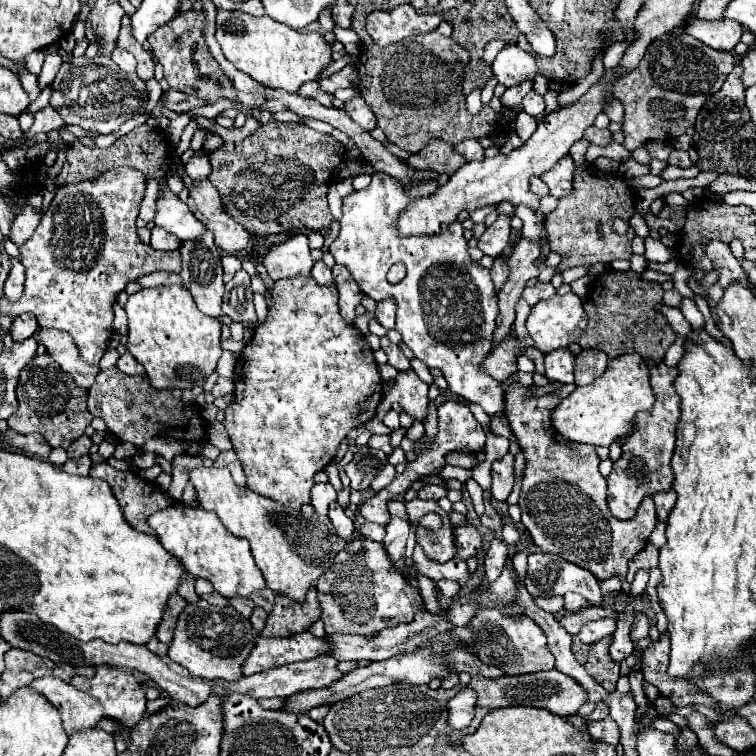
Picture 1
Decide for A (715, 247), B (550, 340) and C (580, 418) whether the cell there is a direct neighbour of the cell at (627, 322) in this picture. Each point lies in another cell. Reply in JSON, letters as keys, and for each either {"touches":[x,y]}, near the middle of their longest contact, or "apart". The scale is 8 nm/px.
{"A":"apart","B":{"touches":[587,323]},"C":{"touches":[632,352]}}

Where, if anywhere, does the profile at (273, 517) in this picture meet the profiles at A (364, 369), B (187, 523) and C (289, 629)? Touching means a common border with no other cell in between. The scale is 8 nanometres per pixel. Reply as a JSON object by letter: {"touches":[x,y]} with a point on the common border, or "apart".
{"A":{"touches":[271,499]},"B":{"touches":[240,537]},"C":{"touches":[295,599]}}

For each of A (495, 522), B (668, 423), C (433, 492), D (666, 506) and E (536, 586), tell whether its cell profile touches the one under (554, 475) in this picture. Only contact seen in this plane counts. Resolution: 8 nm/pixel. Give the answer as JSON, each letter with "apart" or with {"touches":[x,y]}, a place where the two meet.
{"A":"apart","B":{"touches":[616,516]},"C":"apart","D":{"touches":[654,508]},"E":{"touches":[570,562]}}

